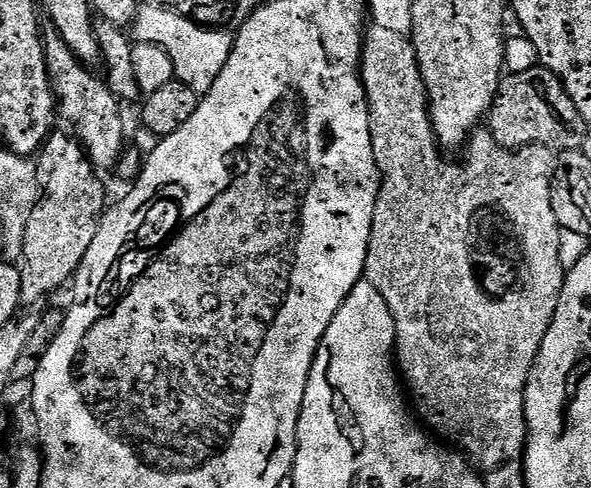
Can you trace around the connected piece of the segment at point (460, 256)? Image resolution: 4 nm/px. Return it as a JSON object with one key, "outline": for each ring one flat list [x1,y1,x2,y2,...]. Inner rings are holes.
{"outline":[[377,26,371,27,365,33,362,45,362,84,366,87,366,101,370,103,372,150,378,163,380,177,378,205,374,211,364,278,372,286,376,286,384,302,388,302,388,310,398,331,396,364,408,385,409,395,413,399,414,396,418,399,417,415,431,433,449,442,457,451,469,457,479,469,489,470,521,461,528,439,526,387,534,372,534,363,538,360,540,346,554,321,568,271,560,258,560,234,564,230,558,224,556,214,552,210,552,186,554,172,558,169,558,156,555,149,545,148,539,144,529,144,526,148,517,150,502,148,490,131,478,130,465,145,466,161,463,164,449,164,441,156,443,153,440,151,438,137,434,133,430,102,426,94,426,83,422,80,422,70,418,65,418,55,411,37,404,33,384,30]]}

